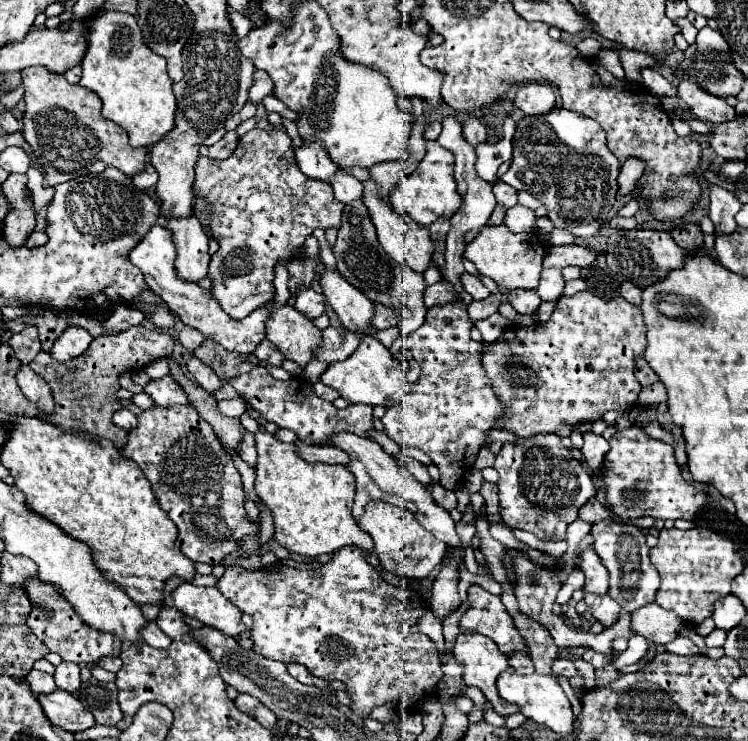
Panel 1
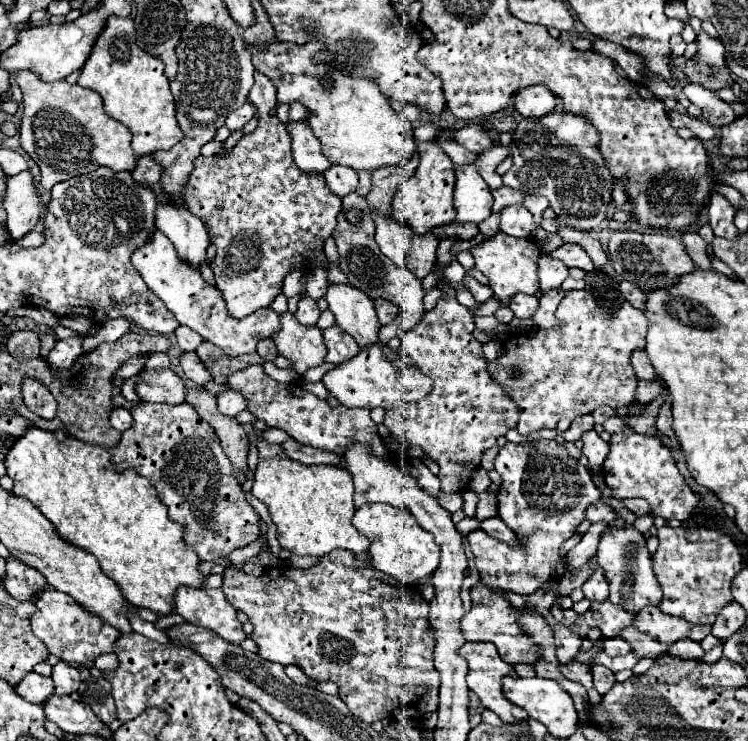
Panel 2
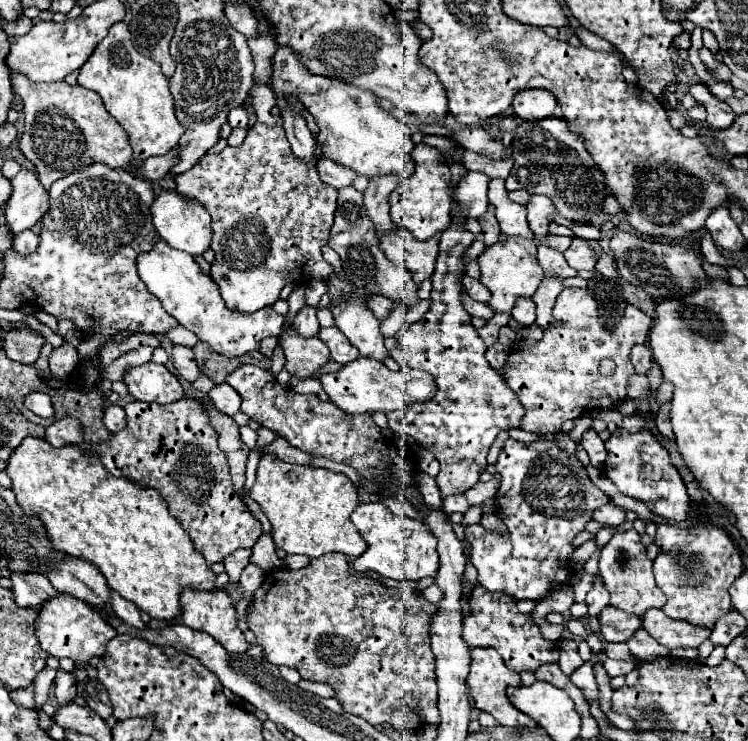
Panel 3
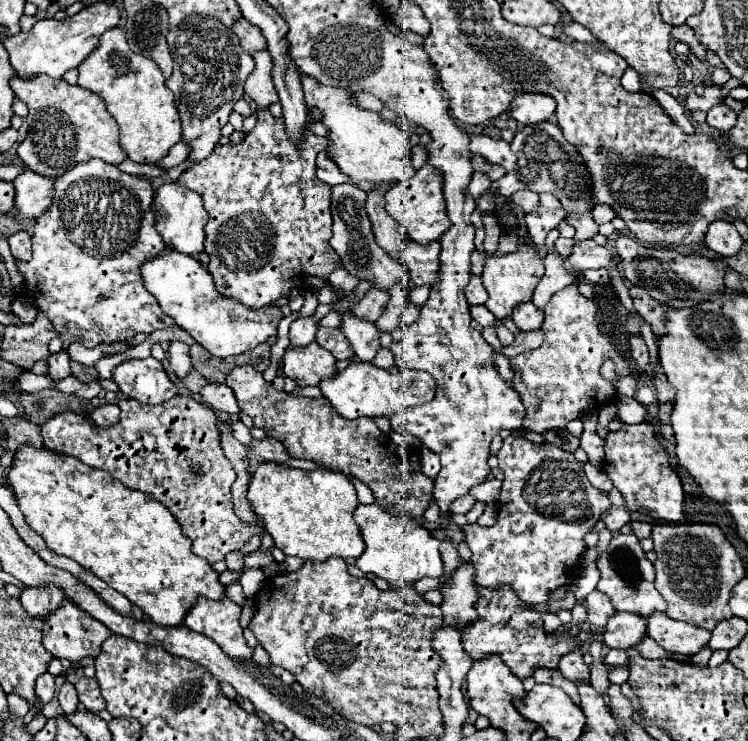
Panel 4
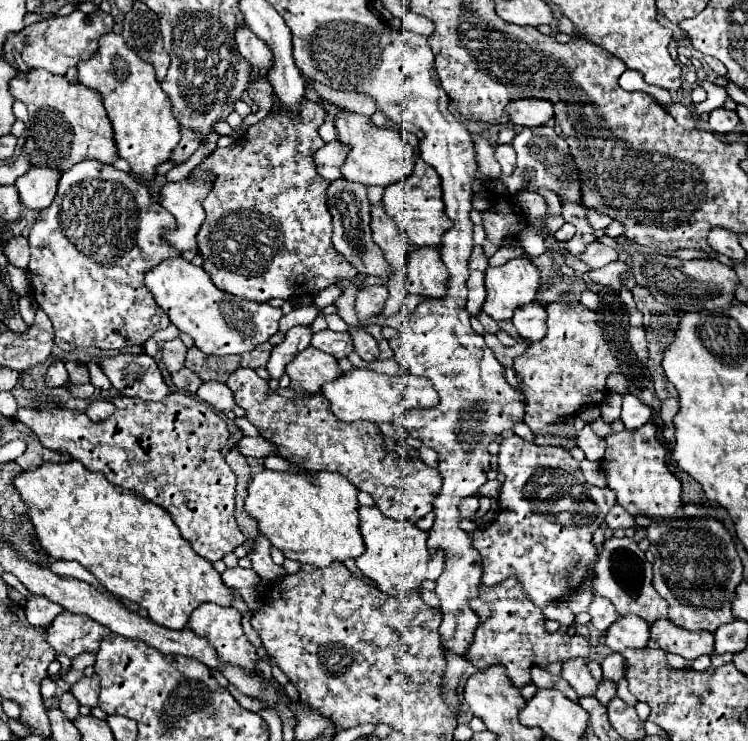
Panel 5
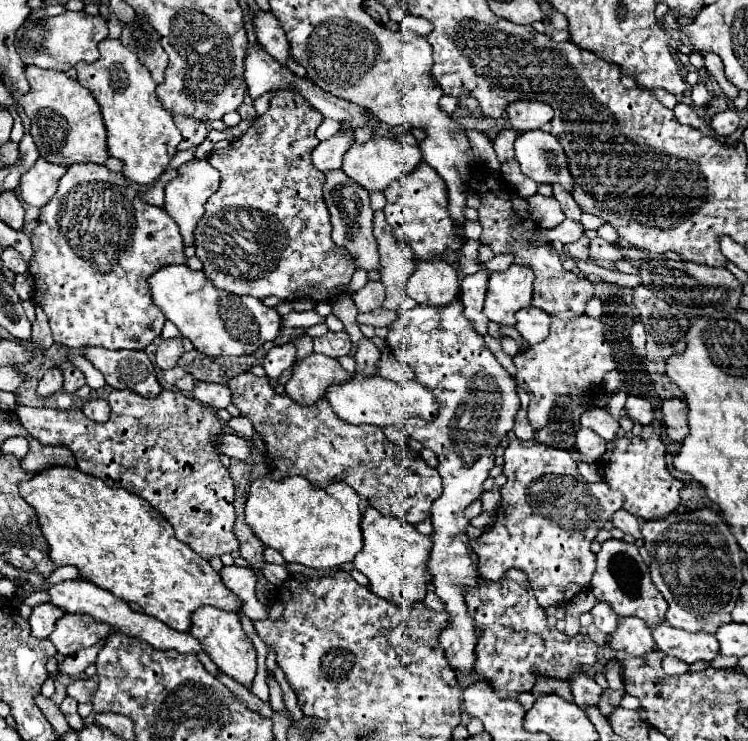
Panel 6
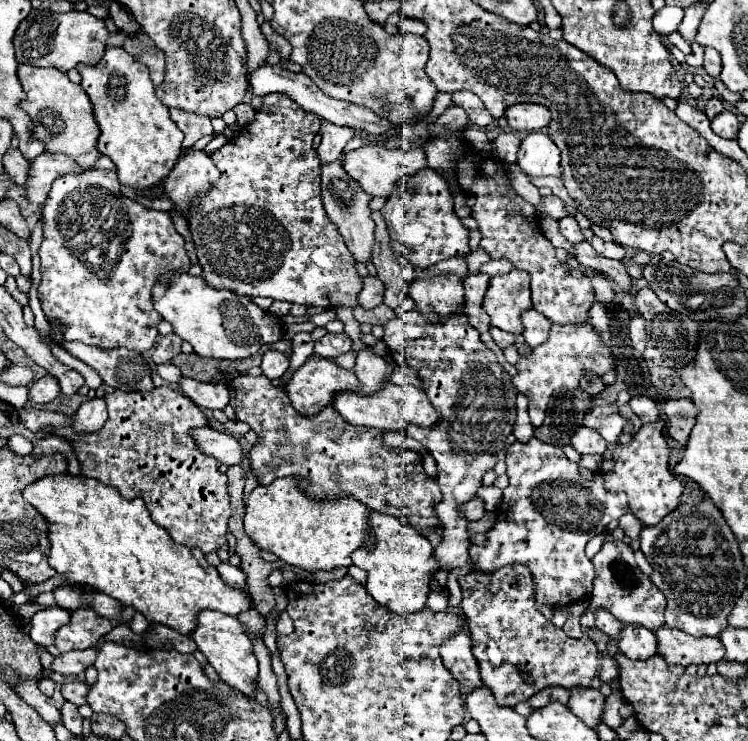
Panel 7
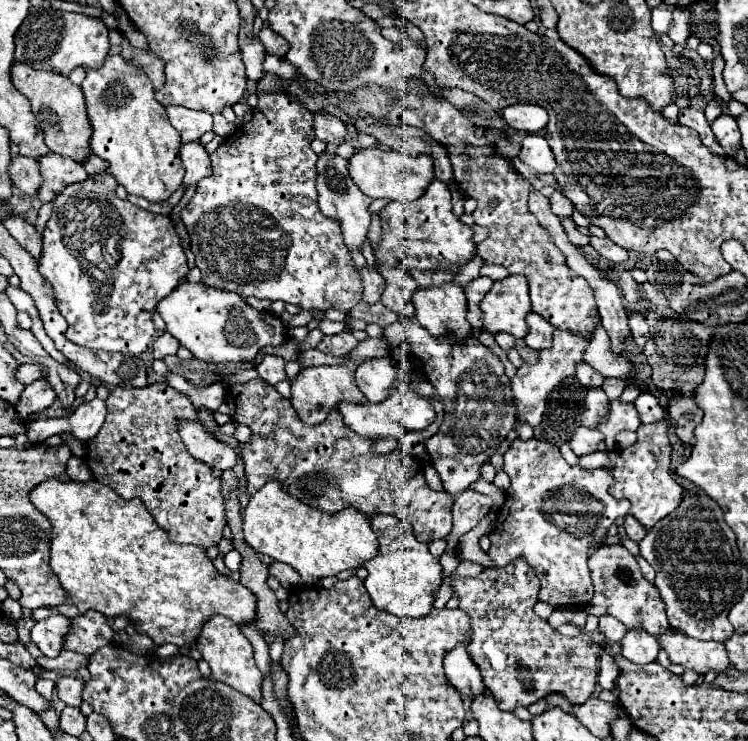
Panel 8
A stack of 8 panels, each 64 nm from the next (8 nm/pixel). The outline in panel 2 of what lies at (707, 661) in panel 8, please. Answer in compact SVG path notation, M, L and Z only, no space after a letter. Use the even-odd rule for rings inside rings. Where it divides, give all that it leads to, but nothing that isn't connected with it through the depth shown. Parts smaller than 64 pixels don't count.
M658 606L642 608L634 618L634 626L640 632L650 634L654 640L658 640L662 644L674 644L684 638L694 640L694 642L702 642L710 634L710 626L690 624L682 618L668 616Z

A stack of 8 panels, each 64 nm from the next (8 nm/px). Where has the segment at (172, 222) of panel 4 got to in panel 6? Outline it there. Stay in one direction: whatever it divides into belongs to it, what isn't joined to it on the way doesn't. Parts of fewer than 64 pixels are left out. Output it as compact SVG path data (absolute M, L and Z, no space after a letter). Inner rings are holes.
M192 158L190 162L182 164L176 168L178 176L172 178L166 184L166 204L164 210L174 218L174 222L180 226L180 234L184 238L184 246L192 246L194 244L194 228L196 222L204 216L204 204L206 200L216 192L218 182L220 182L220 172L216 172L216 168L212 168L208 164L208 160L200 160L200 158Z

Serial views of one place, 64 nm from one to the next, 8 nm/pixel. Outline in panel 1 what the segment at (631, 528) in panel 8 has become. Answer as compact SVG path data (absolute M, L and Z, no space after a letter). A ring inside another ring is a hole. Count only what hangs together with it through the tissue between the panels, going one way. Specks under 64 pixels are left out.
M592 498L580 508L580 520L596 522L596 520L608 520L608 518L612 518L612 512L606 506L602 506L596 498Z

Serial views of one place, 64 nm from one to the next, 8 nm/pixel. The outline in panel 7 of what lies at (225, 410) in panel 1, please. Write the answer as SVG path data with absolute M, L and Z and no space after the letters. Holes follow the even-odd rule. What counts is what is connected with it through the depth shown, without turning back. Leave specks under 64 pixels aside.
M180 378L178 388L200 408L222 410L230 402L230 394L224 384L204 384L192 378Z

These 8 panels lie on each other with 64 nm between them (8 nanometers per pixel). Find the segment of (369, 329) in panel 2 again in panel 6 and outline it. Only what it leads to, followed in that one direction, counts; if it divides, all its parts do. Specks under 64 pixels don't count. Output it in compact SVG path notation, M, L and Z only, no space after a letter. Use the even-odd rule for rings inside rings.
M368 338L360 340L354 358L356 358L356 374L360 374L360 376L376 376L378 374L380 350Z

